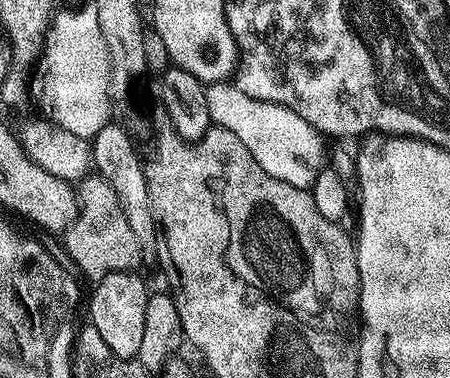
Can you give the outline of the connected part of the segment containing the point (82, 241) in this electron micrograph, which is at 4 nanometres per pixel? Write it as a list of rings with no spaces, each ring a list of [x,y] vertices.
[[[88,176],[78,183],[77,197],[80,201],[79,214],[62,235],[68,256],[75,261],[74,269],[90,280],[104,278],[113,272],[134,271],[135,265],[143,262],[143,249],[137,236],[133,236],[133,228],[129,228],[129,220],[125,220],[125,212],[121,212],[117,192],[113,192],[105,179]]]

